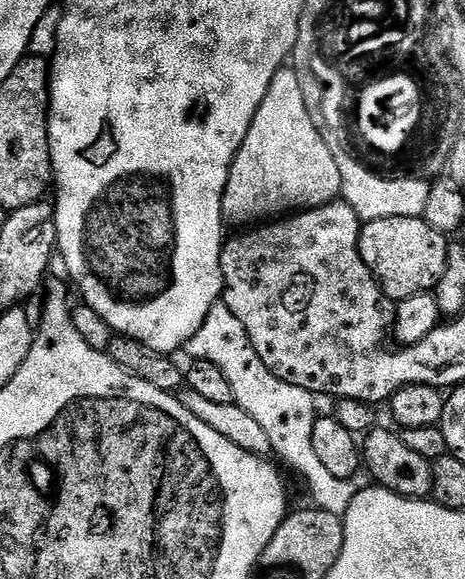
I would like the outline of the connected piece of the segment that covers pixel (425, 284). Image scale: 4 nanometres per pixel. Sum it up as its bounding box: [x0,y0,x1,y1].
[358,217,449,301]

